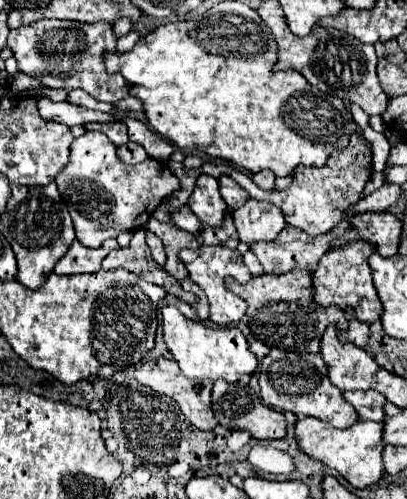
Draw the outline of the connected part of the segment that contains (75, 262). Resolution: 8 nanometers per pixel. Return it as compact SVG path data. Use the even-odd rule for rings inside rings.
M75 241L69 249L67 255L63 255L63 259L59 259L59 263L55 265L55 273L57 275L77 275L77 273L97 273L101 269L101 261L105 259L105 255L115 249L115 241L105 241L103 247L91 249L91 247L83 247L79 241Z

